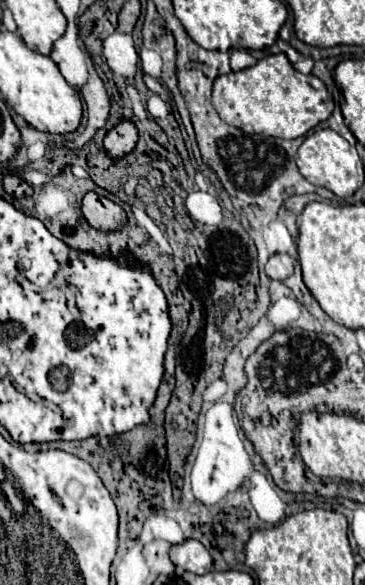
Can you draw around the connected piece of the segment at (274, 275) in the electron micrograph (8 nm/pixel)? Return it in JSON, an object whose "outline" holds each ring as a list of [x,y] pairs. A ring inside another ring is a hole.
{"outline":[[[273,254],[265,264],[265,274],[271,280],[285,280],[293,274],[293,268],[295,268],[295,260],[289,254]]]}

